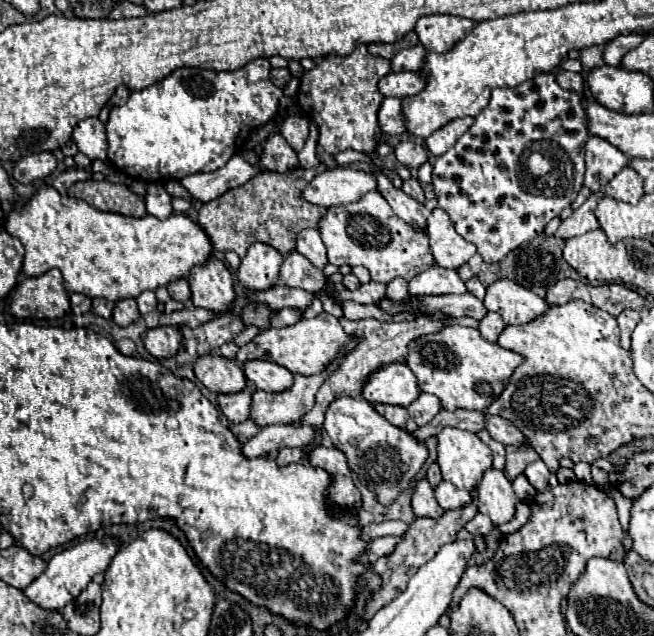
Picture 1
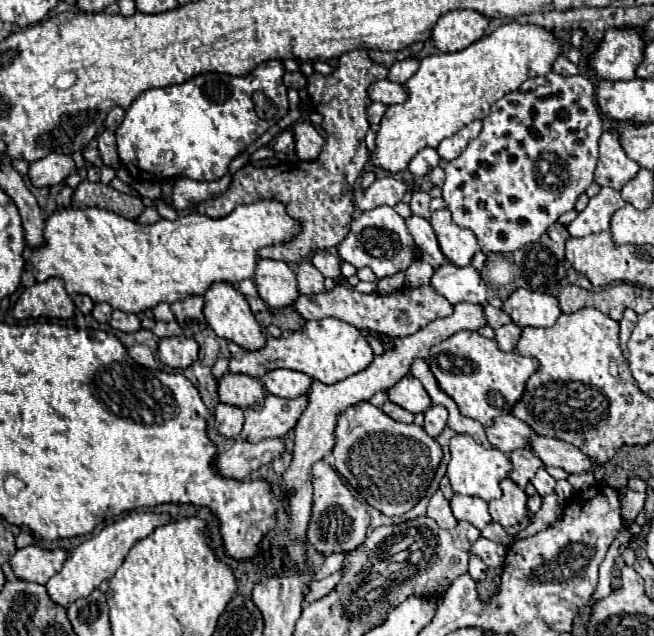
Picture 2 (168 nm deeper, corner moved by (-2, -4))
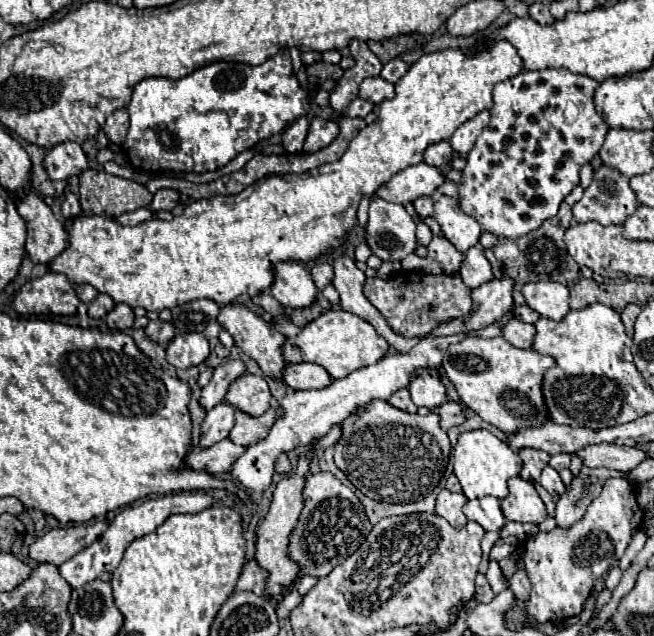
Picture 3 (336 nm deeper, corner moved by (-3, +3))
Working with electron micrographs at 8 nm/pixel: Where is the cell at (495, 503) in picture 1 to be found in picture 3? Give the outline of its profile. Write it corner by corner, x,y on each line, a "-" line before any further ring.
521,476
509,480
509,496
501,500
501,508
507,520
515,522
533,522
539,524
545,520
545,504
539,498
535,486

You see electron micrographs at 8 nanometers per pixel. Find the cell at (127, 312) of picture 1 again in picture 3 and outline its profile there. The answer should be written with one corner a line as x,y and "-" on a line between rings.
117,304
111,312
109,312
109,316
107,316
107,326
111,328
111,330
119,330
119,332
125,332
125,330
129,330
131,326
133,326
133,310
127,306
127,304

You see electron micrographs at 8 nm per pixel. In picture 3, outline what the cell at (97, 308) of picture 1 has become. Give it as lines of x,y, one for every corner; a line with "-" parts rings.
99,294
95,300
89,302
89,318
95,318
95,320
103,320
111,310
115,308
115,302
111,296
107,294

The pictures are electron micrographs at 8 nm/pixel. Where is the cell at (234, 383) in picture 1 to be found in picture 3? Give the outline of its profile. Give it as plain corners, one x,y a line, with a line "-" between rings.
253,374
239,376
231,384
225,400
249,416
261,416
271,408
271,392
265,378

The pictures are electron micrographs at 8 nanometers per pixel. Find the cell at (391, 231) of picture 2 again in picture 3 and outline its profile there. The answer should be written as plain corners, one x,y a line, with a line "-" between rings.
379,196
371,200
365,238
373,254
385,262
403,260
417,248
413,218
401,204
387,202

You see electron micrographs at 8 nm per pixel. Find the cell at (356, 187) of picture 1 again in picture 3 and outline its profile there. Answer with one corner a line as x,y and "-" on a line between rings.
425,162
417,166
407,166
405,170
397,172
385,186
377,190
377,196
385,198
387,202
397,204
411,204
421,196
433,196
439,186
447,182
447,176

